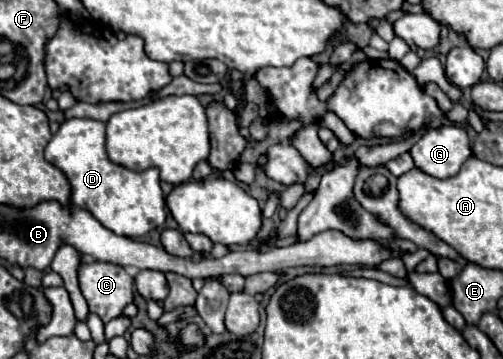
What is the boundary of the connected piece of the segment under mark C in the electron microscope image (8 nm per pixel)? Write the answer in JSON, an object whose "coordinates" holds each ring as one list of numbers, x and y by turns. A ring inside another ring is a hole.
{"coordinates":[[87,261,79,267,79,285,89,311,97,313,105,324,133,301,133,277,121,265]]}

